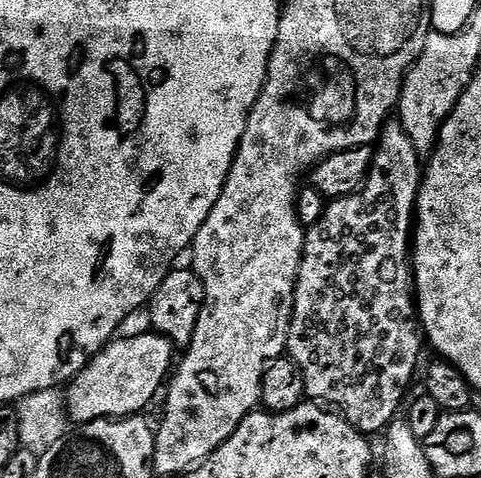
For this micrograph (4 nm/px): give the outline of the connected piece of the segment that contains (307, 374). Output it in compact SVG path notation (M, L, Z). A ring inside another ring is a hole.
M398 119L388 121L374 146L371 154L371 169L367 172L367 180L363 182L363 186L356 193L351 193L347 197L334 198L328 204L322 219L306 230L303 239L303 264L299 266L299 278L295 284L295 306L291 312L291 330L287 333L286 352L303 372L303 382L307 388L306 396L315 403L330 403L346 417L355 429L361 430L364 435L382 434L390 422L400 416L401 410L404 408L403 396L407 393L407 387L409 388L412 384L417 355L425 346L425 334L417 316L415 275L412 262L409 260L413 253L415 204L419 198L424 168L421 154L417 151L417 147L413 147L413 139L409 139L403 124Z

